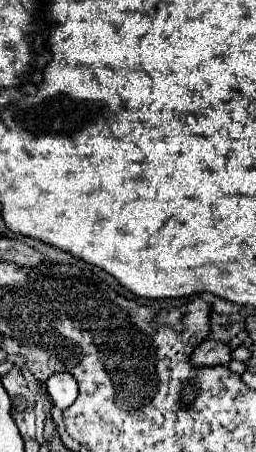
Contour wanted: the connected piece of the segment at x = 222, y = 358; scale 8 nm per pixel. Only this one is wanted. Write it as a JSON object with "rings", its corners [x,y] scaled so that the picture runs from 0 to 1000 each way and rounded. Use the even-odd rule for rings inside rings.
{"rings":[[[836,750],[789,754],[750,781],[750,808],[891,808],[898,803],[898,768],[883,759],[852,759]]]}

